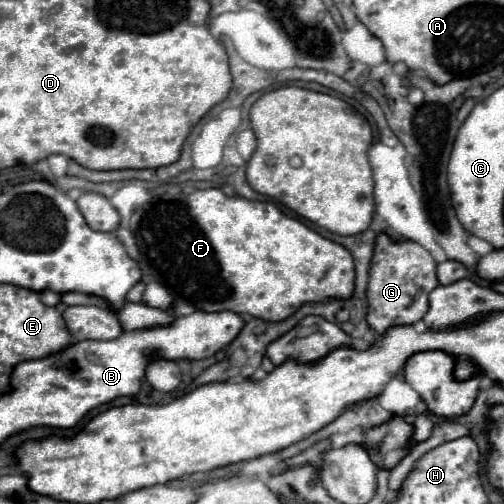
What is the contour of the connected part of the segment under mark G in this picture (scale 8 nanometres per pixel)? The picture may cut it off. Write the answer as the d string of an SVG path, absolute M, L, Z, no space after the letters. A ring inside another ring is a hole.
M379 234L375 244L375 256L371 262L371 280L367 290L369 314L367 322L377 332L383 334L391 326L399 324L415 324L423 314L423 300L429 296L433 288L439 286L435 274L433 256L415 242L395 242L387 234ZM417 296L421 296L421 304L417 304Z

